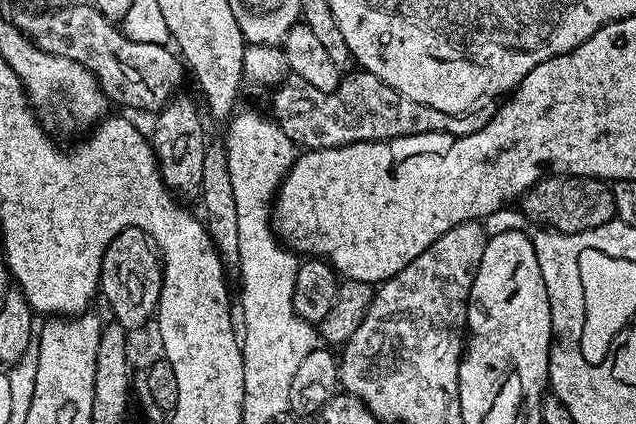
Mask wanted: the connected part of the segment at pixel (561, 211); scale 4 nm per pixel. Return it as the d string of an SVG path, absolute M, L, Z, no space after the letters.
M550 176L541 178L520 199L519 207L530 218L545 228L558 230L561 234L578 234L617 218L615 196L612 185L599 178L573 178L570 176Z

